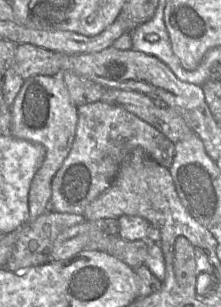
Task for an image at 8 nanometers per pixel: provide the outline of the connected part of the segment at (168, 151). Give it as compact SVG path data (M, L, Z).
M101 100L77 106L77 113L77 129L72 148L52 180L49 210L82 215L86 206L110 187L122 161L137 147L144 149L148 156L160 165L168 169L171 167L175 155L175 144L133 113Z

